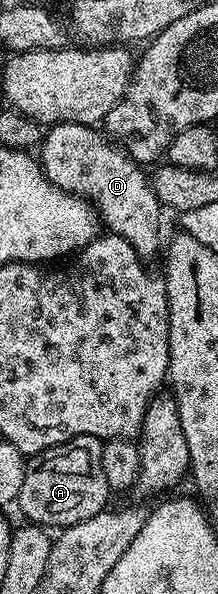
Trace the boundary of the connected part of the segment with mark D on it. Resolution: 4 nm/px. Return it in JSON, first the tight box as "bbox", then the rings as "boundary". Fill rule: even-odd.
{"bbox":[40,123,164,257],"boundary":[[[55,123],[45,132],[40,144],[41,151],[42,172],[46,174],[53,187],[59,187],[67,193],[81,195],[97,211],[105,230],[109,234],[124,237],[124,241],[128,241],[128,245],[132,245],[132,249],[136,249],[138,255],[143,257],[154,255],[158,251],[158,246],[160,246],[160,251],[163,246],[162,214],[164,214],[164,208],[156,197],[151,176],[147,172],[145,175],[142,172],[145,171],[143,164],[135,163],[121,147],[112,142],[109,135],[89,123]]]}

